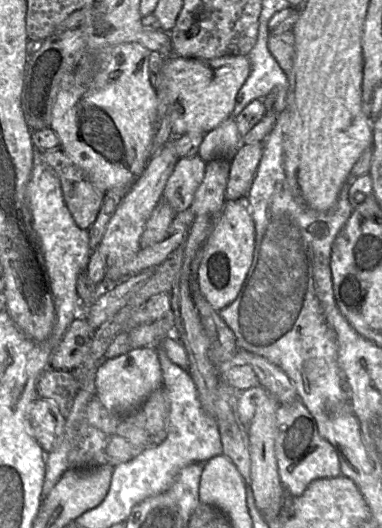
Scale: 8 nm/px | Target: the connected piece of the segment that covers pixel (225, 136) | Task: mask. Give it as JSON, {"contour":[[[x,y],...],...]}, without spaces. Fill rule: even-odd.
{"contour":[[[230,117],[205,134],[198,155],[206,162],[219,158],[232,161],[242,144],[237,123]]]}

